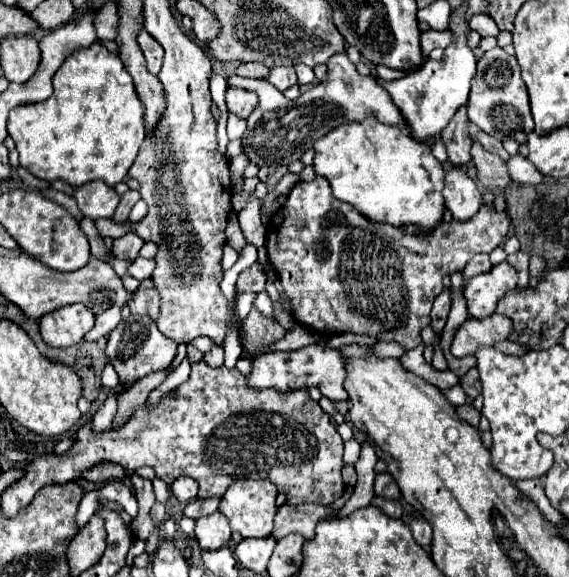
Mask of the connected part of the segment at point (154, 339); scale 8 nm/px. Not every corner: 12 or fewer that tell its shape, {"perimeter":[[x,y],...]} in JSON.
{"perimeter":[[150,316],[120,322],[108,338],[122,380],[166,368],[178,344]]}

